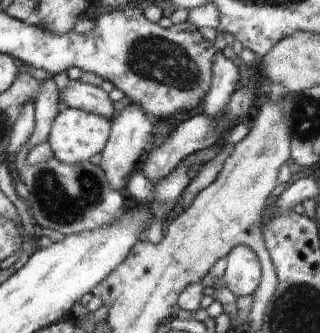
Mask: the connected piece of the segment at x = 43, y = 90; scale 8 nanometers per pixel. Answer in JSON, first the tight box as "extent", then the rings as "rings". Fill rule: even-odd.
{"extent":[28,78,59,150],"rings":[[[54,78],[42,80],[40,91],[36,95],[35,107],[35,128],[32,137],[28,139],[30,150],[42,142],[49,140],[52,122],[59,114],[58,111],[59,91],[56,88]]]}

